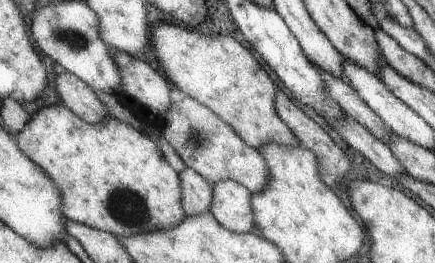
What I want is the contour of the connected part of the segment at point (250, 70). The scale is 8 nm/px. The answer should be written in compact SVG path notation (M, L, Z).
M157 16L153 39L150 45L154 54L175 86L225 119L251 147L259 150L270 143L289 147L300 145L299 138L277 113L276 84L254 54L234 37L200 34L198 27L170 24Z

